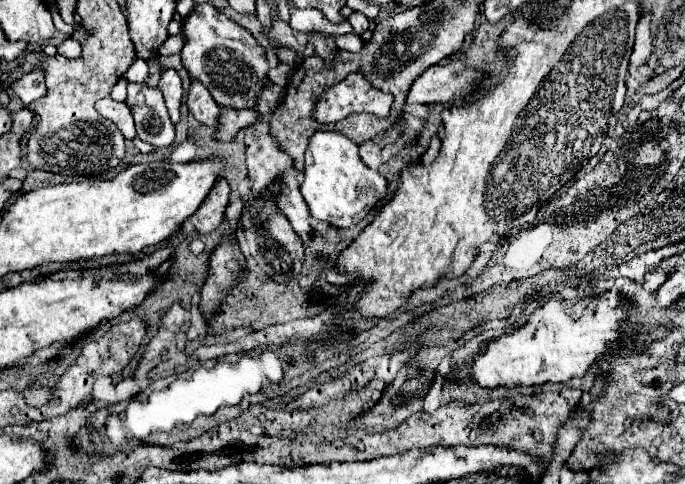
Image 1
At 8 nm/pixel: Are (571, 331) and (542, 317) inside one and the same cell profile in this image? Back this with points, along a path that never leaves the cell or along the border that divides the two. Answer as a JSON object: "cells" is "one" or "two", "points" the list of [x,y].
{"cells":"one","points":[[557,320]]}

